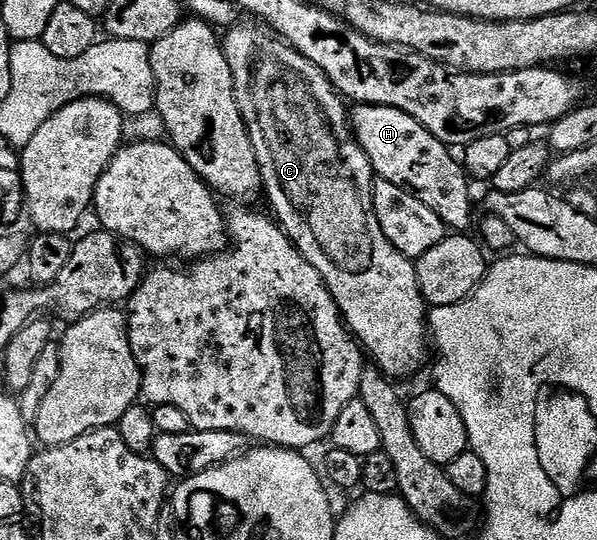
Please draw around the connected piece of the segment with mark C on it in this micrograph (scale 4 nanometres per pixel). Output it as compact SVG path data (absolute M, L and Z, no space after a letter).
M239 23L230 26L224 33L224 48L228 67L232 67L232 83L236 91L236 103L240 107L240 115L244 115L244 123L248 127L248 135L252 139L252 147L256 147L256 159L260 163L260 175L262 176L262 188L264 197L270 200L273 216L276 218L282 230L287 233L298 250L320 271L332 299L338 304L339 311L342 312L342 320L347 329L354 334L360 342L363 350L367 354L374 356L373 364L381 369L387 377L399 379L398 377L410 377L413 373L418 373L422 369L422 364L426 361L426 345L428 349L428 306L422 297L422 292L418 286L418 271L415 262L411 258L405 257L380 231L380 219L376 219L374 210L374 183L376 174L368 155L360 147L360 143L355 139L348 124L348 105L340 96L334 84L316 67L316 63L309 61L304 55L300 55L283 37L268 25L261 23Z

